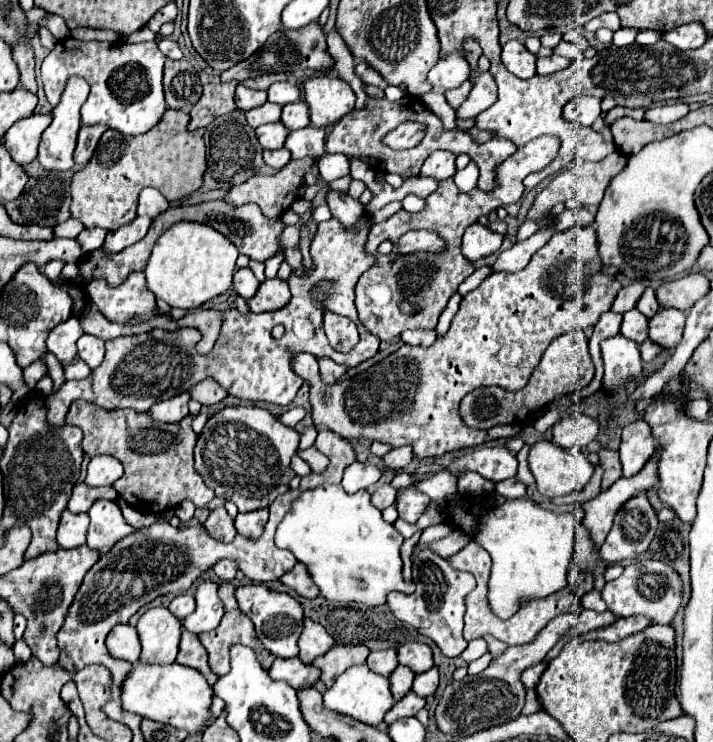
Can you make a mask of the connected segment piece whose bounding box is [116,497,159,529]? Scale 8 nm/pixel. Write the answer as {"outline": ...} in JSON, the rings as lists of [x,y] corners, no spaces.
{"outline":[[[121,497],[116,499],[116,503],[119,505],[126,522],[135,529],[149,527],[159,519],[158,515],[152,515],[152,513],[140,513],[140,511],[134,509],[132,505],[128,505]]]}

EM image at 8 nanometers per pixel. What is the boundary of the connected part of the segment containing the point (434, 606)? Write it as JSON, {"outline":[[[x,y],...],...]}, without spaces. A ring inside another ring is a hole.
{"outline":[[[444,523],[436,525],[436,527],[428,527],[424,529],[420,543],[416,545],[420,551],[412,553],[412,575],[414,575],[414,583],[416,583],[416,591],[412,595],[400,595],[400,593],[392,593],[392,597],[388,597],[388,607],[392,609],[394,617],[402,623],[412,625],[418,633],[430,637],[438,649],[446,655],[446,657],[458,657],[464,649],[466,649],[466,639],[462,637],[462,617],[464,617],[464,595],[468,595],[474,587],[476,581],[470,573],[462,573],[456,571],[448,565],[448,561],[440,559],[438,555],[434,555],[428,549],[430,541],[442,539],[450,533],[452,529],[446,527]]]}

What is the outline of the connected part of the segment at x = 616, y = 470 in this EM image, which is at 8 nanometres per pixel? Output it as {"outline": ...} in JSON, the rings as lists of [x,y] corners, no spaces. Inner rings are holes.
{"outline":[[[608,447],[600,449],[598,451],[598,457],[600,457],[600,465],[604,469],[604,475],[602,475],[602,489],[606,491],[616,479],[622,477],[622,465],[620,465],[620,459],[618,459],[618,451],[612,451]]]}

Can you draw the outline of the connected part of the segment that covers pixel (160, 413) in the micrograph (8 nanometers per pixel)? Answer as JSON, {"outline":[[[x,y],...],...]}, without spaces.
{"outline":[[[180,393],[172,399],[160,401],[150,409],[152,419],[156,421],[164,421],[164,423],[178,423],[188,415],[188,401],[190,401],[190,393]]]}

